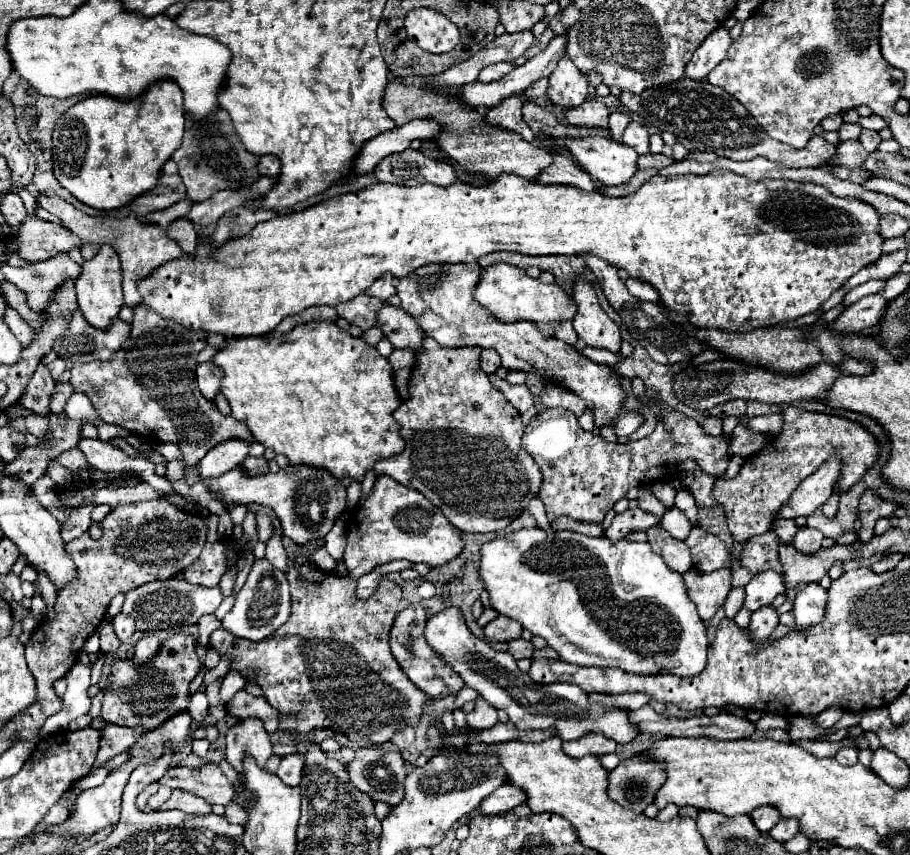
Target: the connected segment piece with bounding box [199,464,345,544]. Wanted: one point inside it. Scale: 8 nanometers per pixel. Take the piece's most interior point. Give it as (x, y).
(307, 501)

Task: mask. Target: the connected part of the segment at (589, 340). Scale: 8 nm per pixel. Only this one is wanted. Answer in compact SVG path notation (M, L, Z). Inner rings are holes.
M585 278L575 280L571 300L577 306L577 314L573 318L573 328L579 336L579 340L583 340L587 346L619 352L619 346L621 346L619 326L599 306L597 294Z

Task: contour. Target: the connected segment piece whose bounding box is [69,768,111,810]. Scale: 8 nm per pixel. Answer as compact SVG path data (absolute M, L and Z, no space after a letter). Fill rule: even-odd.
M99 768L99 770L95 770L95 772L91 772L87 778L83 778L83 780L81 780L81 786L75 786L75 788L73 788L73 796L71 796L71 800L69 800L69 810L73 810L75 798L77 798L77 794L79 794L81 790L87 790L87 788L93 788L93 786L103 784L103 782L105 782L105 776L107 776L109 772L111 772L109 768Z

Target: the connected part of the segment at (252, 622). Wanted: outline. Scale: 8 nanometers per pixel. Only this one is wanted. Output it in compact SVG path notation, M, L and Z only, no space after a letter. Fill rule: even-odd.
M259 558L253 562L253 568L247 576L245 586L241 588L241 592L237 594L235 606L225 614L223 628L239 638L247 638L247 640L263 640L267 638L271 632L275 632L283 622L287 622L289 618L289 606L291 606L291 598L289 598L289 582L285 578L285 574L281 570L275 570L275 566L271 566L271 562L267 562L265 558ZM263 578L273 578L277 588L275 592L261 592L261 580Z

